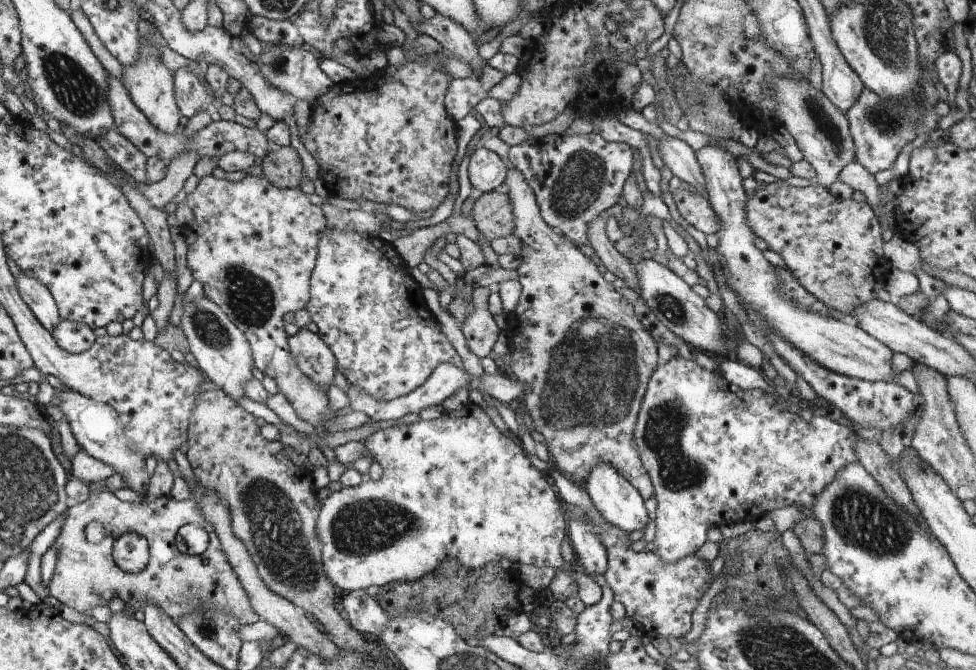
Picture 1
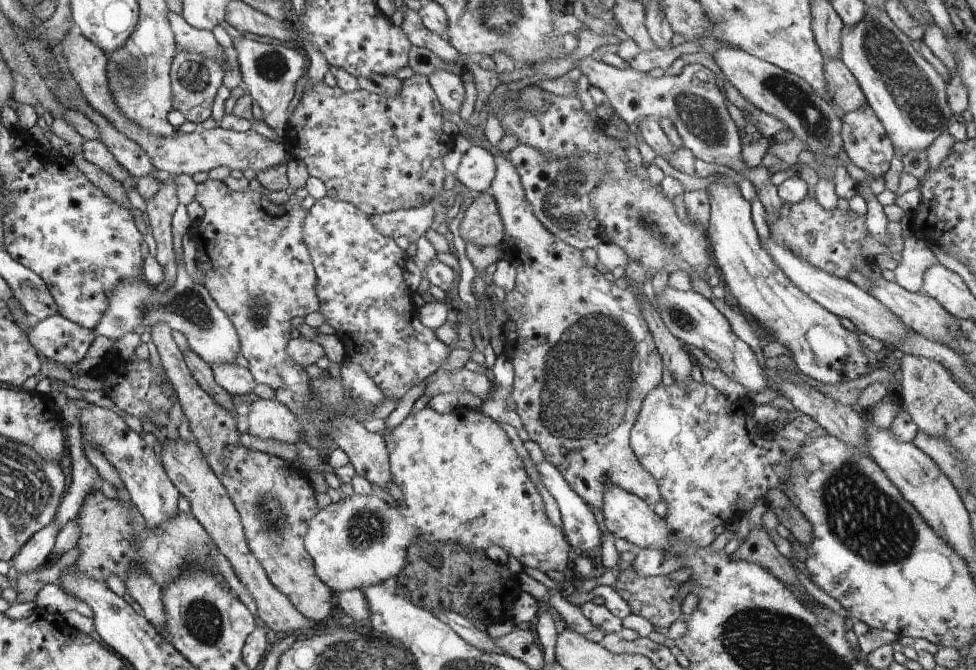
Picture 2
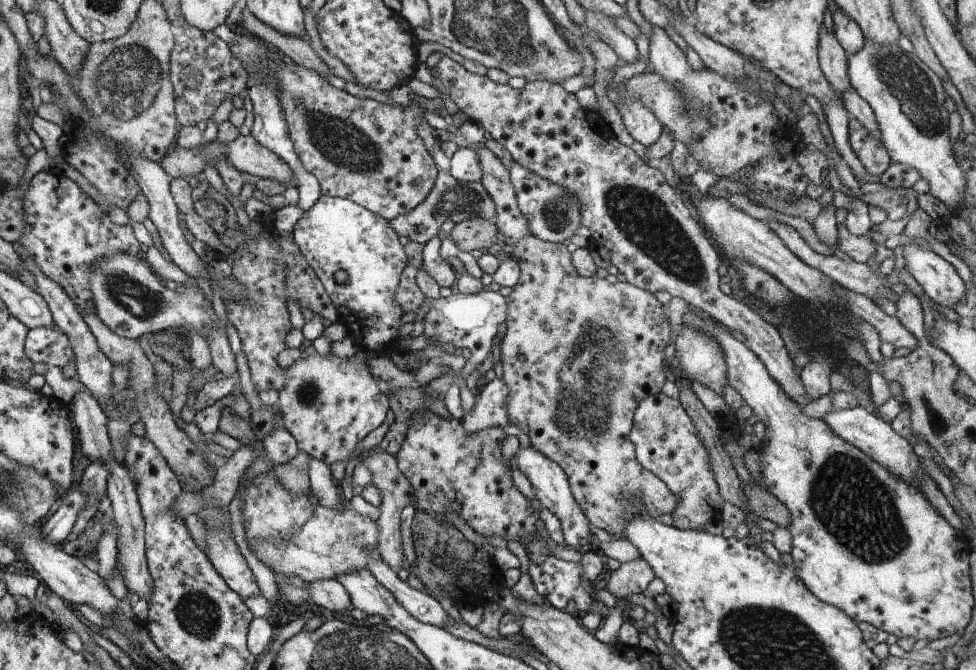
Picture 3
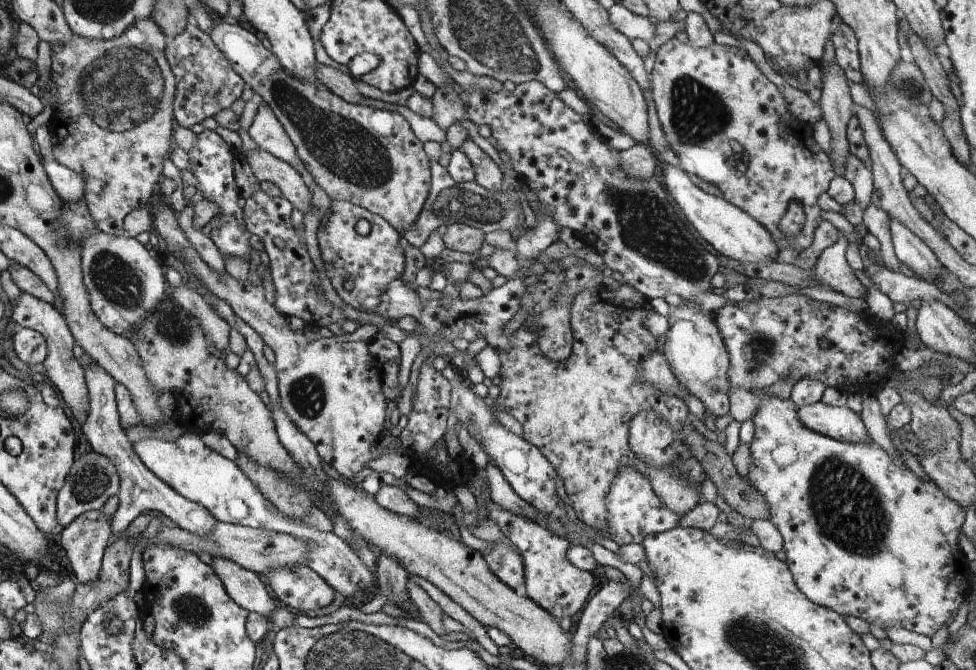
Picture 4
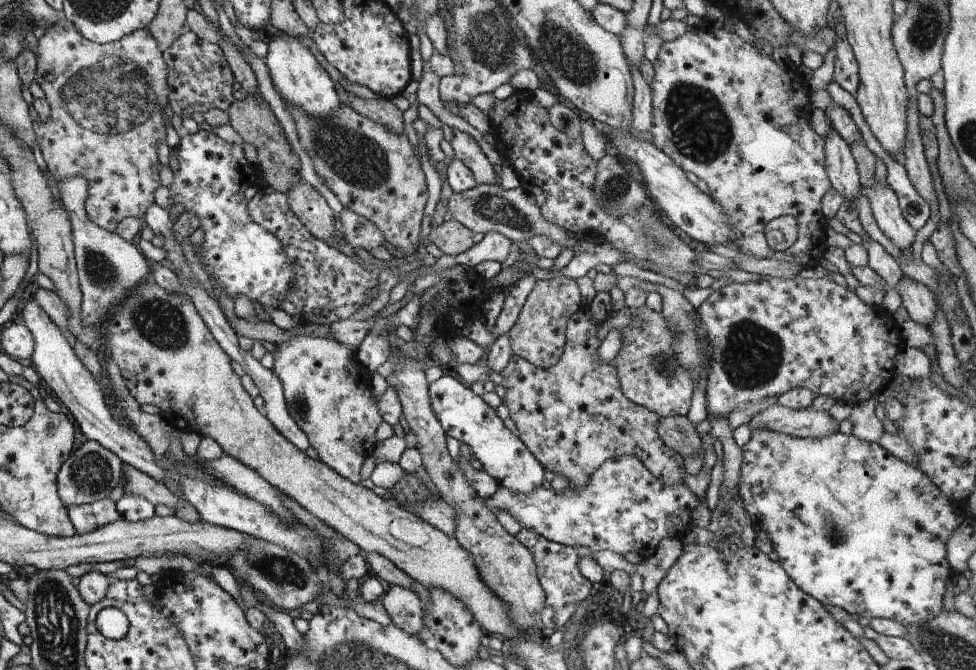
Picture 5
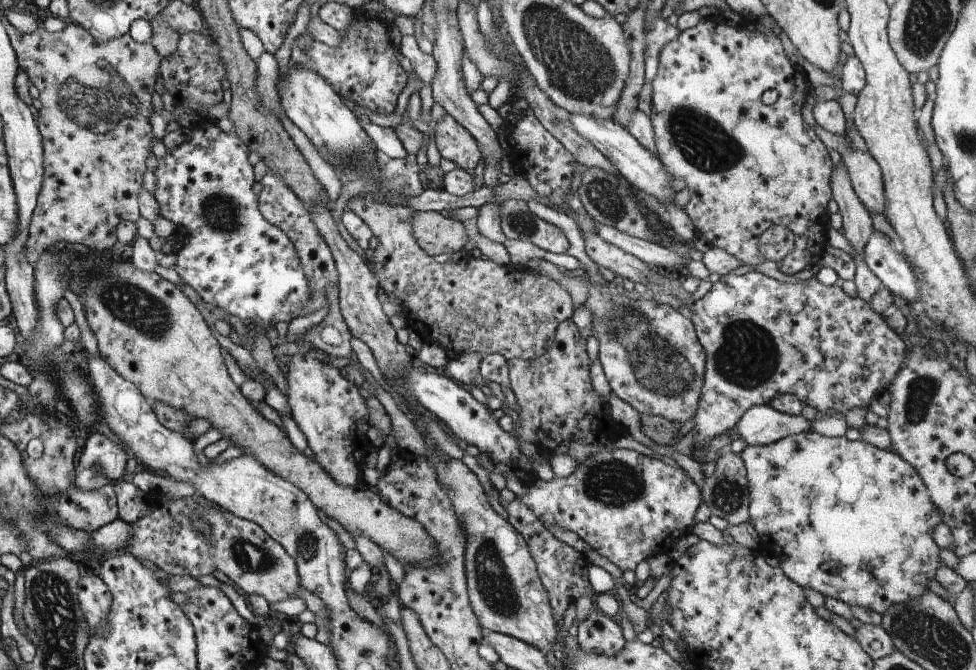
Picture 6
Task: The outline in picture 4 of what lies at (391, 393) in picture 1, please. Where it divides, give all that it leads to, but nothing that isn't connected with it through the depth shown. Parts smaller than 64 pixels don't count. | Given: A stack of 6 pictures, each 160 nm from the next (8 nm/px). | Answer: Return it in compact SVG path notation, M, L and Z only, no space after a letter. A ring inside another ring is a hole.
M348 201L331 202L329 212L317 232L325 271L338 296L352 308L374 314L381 304L385 288L404 272L404 250L400 247L401 235L384 218ZM368 220L371 229L366 236L356 232L356 224ZM348 278L354 280L354 289L347 291L343 285Z

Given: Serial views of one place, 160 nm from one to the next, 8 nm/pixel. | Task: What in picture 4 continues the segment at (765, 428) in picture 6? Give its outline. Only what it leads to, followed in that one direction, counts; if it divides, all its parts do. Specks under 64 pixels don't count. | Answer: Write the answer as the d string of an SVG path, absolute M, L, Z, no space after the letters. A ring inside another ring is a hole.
M822 401L799 407L801 423L820 434L849 443L874 443L862 417L854 409L826 405Z

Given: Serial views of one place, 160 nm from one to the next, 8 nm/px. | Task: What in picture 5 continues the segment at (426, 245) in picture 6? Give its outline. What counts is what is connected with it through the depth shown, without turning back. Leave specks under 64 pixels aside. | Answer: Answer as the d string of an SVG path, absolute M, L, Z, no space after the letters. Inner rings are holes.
M456 219L444 221L429 234L430 242L434 243L444 254L460 254L474 245L475 233L466 228Z

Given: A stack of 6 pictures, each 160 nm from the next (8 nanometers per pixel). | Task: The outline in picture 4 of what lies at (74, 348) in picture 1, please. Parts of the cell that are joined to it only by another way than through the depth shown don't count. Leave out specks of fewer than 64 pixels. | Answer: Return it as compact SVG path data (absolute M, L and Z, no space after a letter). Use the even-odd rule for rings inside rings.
M28 327L17 328L13 335L16 354L26 364L42 364L48 357L48 340L40 332Z

